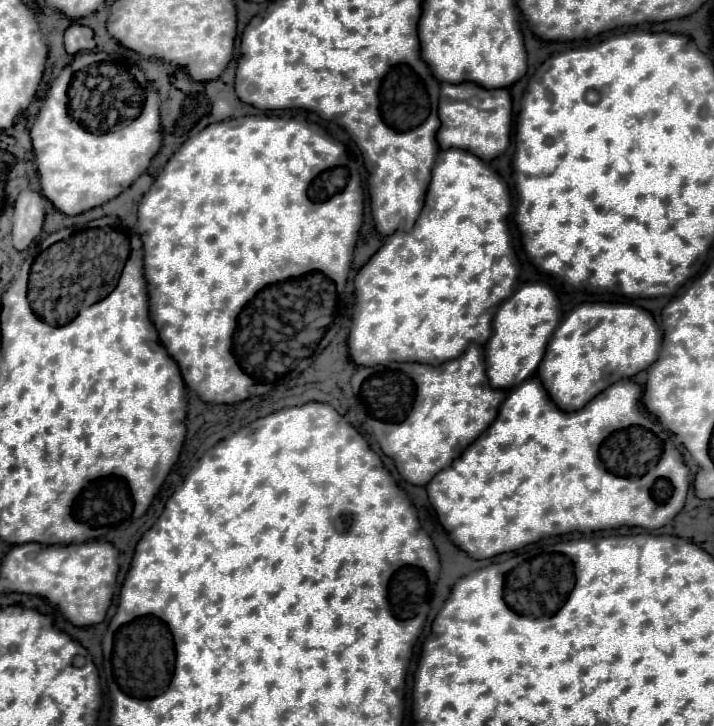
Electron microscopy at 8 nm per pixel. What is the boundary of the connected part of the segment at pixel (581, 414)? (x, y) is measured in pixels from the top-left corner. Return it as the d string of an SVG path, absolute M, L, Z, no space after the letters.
M530 377L524 383L520 383L516 389L512 389L512 393L506 397L506 401L500 405L498 417L496 421L462 453L462 457L458 457L448 469L440 471L428 485L428 499L430 505L434 507L440 525L448 531L452 543L466 551L472 559L488 559L500 553L510 553L510 551L518 551L524 545L536 543L544 537L558 537L558 535L568 535L568 533L594 533L594 531L606 531L606 529L618 529L618 527L644 527L644 529L660 529L664 525L668 525L678 511L684 507L688 489L690 489L690 471L684 465L684 461L680 459L680 455L674 449L674 435L672 435L672 449L668 445L668 433L660 429L660 425L652 419L648 419L646 415L642 415L640 411L640 387L634 385L632 381L618 381L612 387L604 389L600 395L596 395L596 399L592 399L582 411L574 411L574 413L562 413L546 395L542 383L538 381L538 377Z

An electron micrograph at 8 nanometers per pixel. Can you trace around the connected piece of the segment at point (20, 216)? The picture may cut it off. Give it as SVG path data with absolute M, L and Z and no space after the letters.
M30 189L22 191L14 205L12 215L12 243L14 249L24 251L42 231L44 223L44 205L42 195Z

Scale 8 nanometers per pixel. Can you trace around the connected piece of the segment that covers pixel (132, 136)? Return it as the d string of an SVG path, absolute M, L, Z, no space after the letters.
M72 63L60 71L30 129L42 195L64 215L80 215L118 197L122 187L130 187L148 169L154 153L160 149L160 99L154 89L144 93L136 119L112 131L92 133L68 115L68 85L74 73L76 67Z

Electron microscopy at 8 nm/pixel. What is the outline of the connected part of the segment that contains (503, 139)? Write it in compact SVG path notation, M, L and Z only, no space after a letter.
M442 83L440 87L440 107L438 107L440 129L436 133L440 149L458 147L484 161L492 161L506 151L510 143L510 123L512 123L512 99L508 89L482 89L472 83L452 85Z

